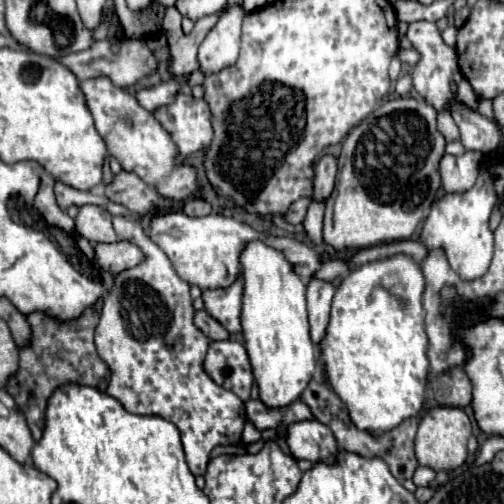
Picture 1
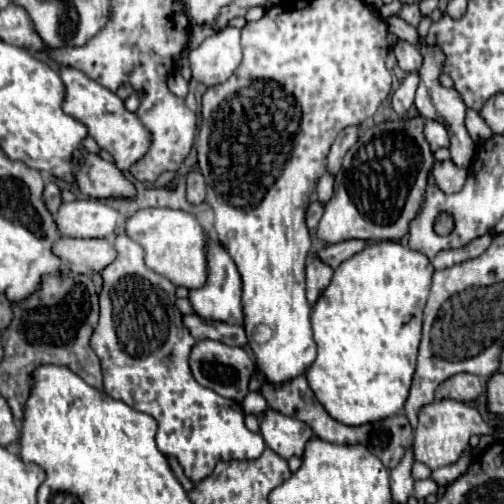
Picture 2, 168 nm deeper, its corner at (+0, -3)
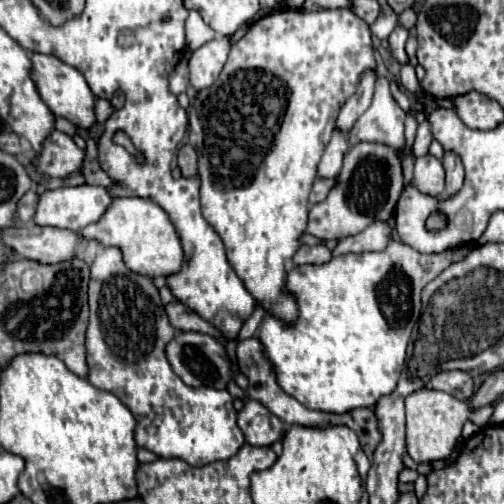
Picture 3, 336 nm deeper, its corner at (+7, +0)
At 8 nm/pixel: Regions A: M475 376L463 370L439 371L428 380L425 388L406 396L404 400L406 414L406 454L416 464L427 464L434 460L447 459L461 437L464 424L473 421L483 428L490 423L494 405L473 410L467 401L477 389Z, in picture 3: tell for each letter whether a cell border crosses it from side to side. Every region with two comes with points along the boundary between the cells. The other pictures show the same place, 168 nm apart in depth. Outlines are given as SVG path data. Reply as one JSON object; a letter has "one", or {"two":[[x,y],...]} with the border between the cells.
{"A":{"two":[[426,387],[446,391],[454,397],[466,401]]}}

